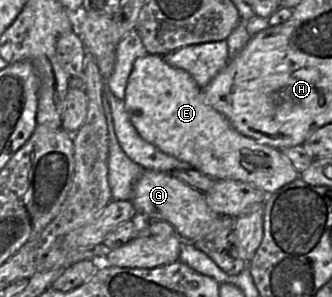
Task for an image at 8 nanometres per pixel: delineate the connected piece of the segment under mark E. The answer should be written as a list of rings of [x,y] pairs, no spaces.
[[[147,54],[136,59],[123,101],[131,123],[145,141],[215,180],[248,183],[271,195],[301,178],[280,150],[240,134],[224,115],[206,103],[203,89],[193,77],[169,65],[163,56]]]

